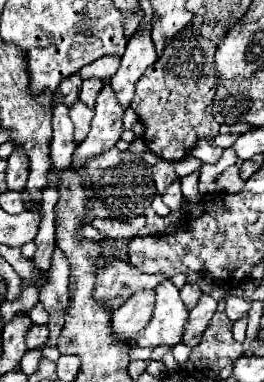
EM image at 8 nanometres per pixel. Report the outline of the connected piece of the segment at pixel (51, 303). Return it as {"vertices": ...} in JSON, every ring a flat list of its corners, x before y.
{"vertices":[[55,248,51,280,49,280,49,284,45,284,41,288,41,294,39,294,39,302,49,312,49,322,47,322,49,340,47,340,47,346,57,346,57,338,59,338,61,328,65,324,65,320,63,320,65,308,69,306,69,294,67,294,69,268,67,268,67,260,61,254,63,252,59,252,59,248]]}

